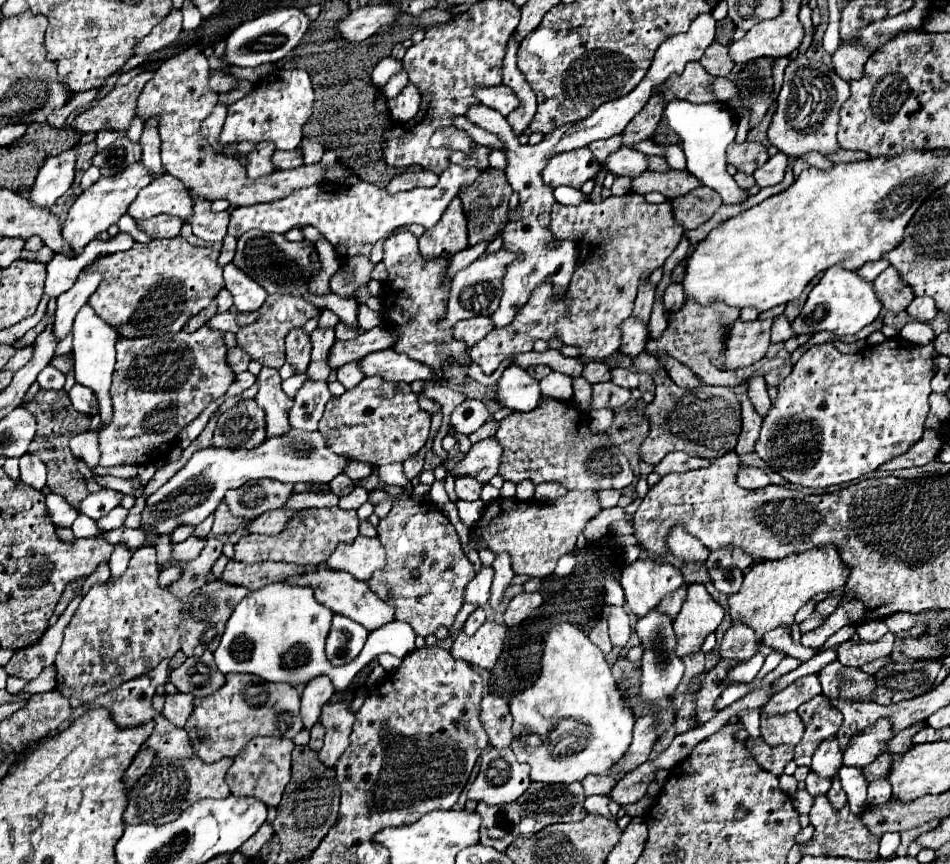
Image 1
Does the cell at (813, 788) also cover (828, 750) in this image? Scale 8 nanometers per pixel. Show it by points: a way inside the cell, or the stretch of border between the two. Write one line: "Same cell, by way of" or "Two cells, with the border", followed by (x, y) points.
Two cells, with the border (811, 771), (814, 772), (815, 775), (821, 776), (823, 779), (831, 779)

